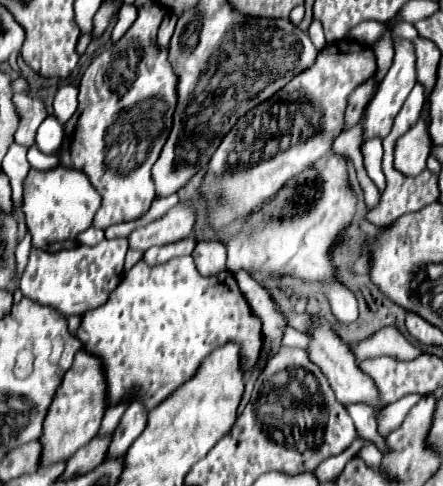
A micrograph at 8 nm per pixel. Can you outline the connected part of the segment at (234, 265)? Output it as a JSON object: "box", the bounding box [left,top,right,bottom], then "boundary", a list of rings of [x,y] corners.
{"box":[228,153,356,321],"boundary":[[[330,153],[324,159],[324,169],[314,167],[296,175],[286,187],[264,207],[252,215],[244,231],[228,243],[228,271],[264,271],[274,275],[296,275],[304,281],[324,283],[334,317],[340,321],[340,301],[356,301],[354,293],[344,285],[338,285],[332,277],[332,265],[328,249],[334,237],[352,221],[356,197],[346,185],[346,161]]]}

